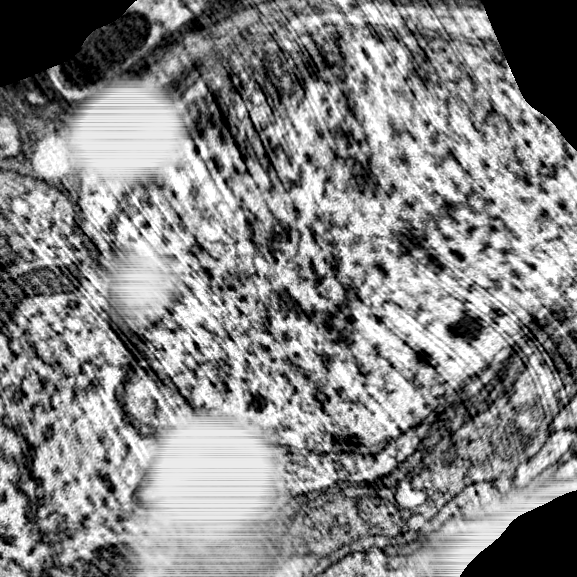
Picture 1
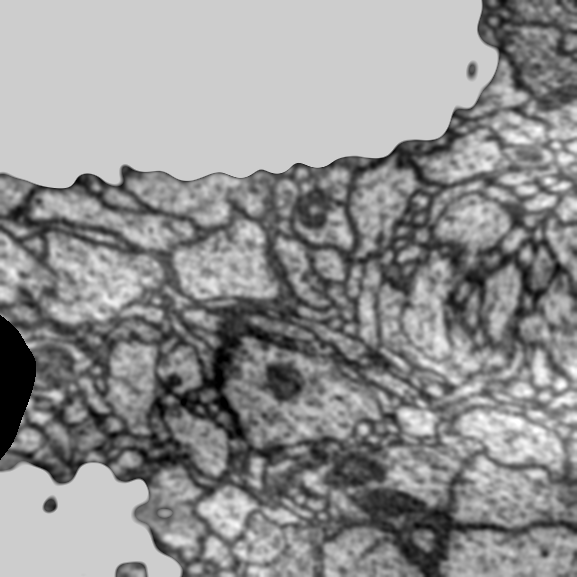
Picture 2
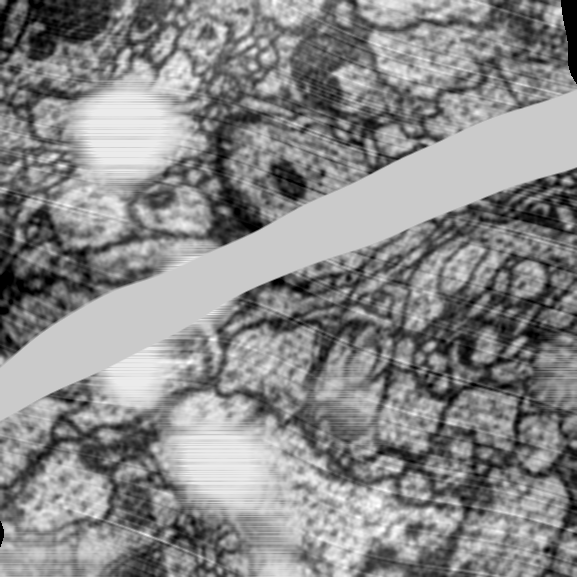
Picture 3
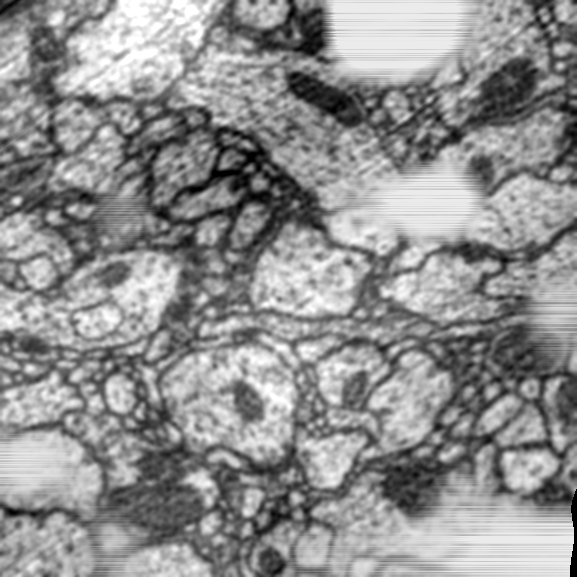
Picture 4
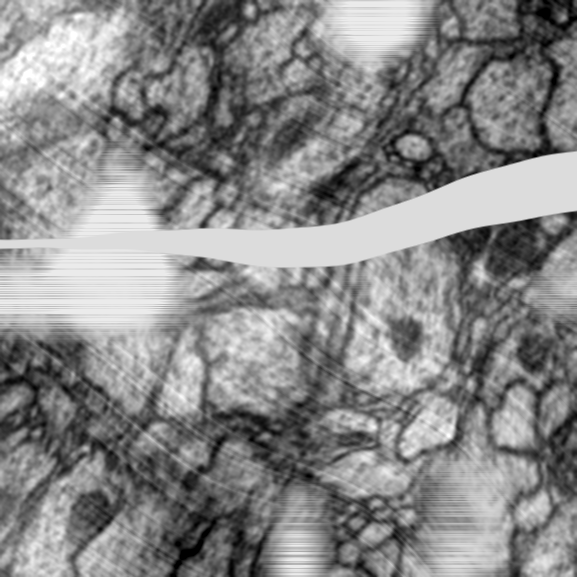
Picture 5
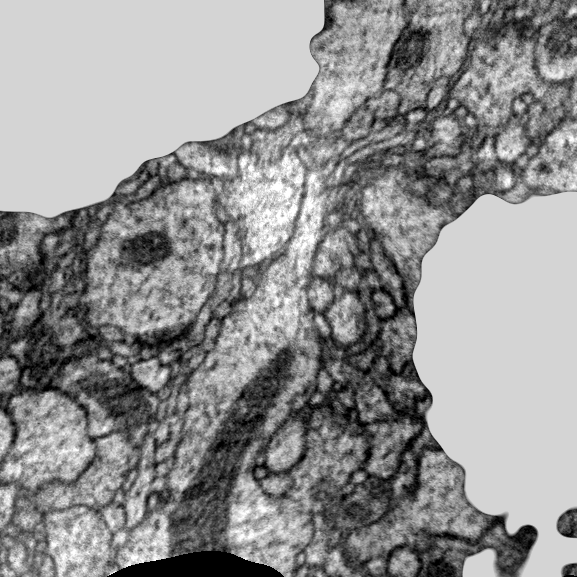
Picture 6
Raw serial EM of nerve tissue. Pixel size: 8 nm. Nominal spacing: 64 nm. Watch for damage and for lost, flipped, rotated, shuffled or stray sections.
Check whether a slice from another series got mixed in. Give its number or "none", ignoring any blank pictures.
1

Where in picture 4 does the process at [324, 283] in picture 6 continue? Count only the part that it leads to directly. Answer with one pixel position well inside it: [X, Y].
[211, 230]

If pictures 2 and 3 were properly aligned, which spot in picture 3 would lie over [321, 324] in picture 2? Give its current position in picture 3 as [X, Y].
[358, 301]

